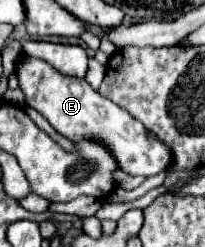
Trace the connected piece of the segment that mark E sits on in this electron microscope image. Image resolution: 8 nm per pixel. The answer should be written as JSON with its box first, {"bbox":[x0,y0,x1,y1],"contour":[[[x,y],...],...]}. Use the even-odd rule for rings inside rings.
{"bbox":[16,56,170,176],"contour":[[[28,56],[16,66],[16,76],[20,80],[20,90],[26,96],[26,104],[38,110],[58,134],[72,142],[88,140],[106,146],[122,172],[132,176],[152,176],[170,166],[170,150],[154,134],[144,130],[136,118],[126,114],[126,110],[116,106],[112,100],[102,98],[86,80],[62,76],[50,64]]]}

